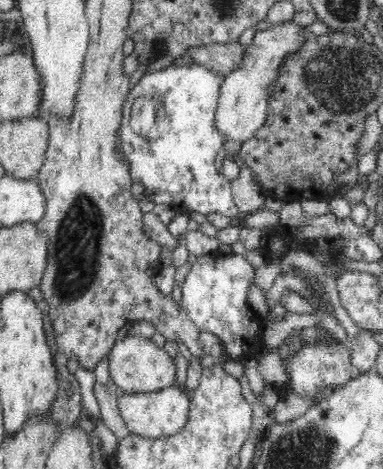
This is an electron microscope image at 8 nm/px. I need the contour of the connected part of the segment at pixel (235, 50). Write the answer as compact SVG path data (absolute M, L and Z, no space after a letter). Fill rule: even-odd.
M237 42L210 43L194 47L186 55L197 65L227 75L239 67L240 60L243 57L243 46Z

